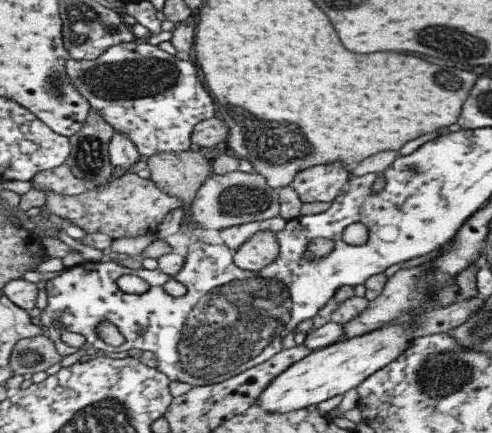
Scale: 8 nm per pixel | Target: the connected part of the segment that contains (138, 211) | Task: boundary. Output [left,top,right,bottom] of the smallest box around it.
[40,172,180,239]

